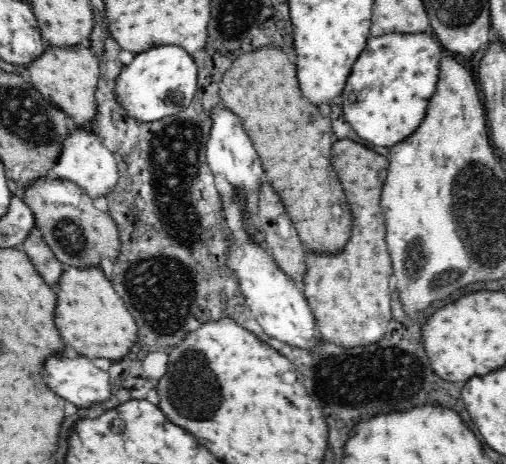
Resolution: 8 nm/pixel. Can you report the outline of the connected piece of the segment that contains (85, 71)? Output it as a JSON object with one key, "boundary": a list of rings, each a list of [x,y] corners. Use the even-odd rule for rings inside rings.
{"boundary":[[[48,45],[44,54],[28,66],[31,83],[45,99],[53,102],[59,109],[72,119],[80,129],[96,122],[94,116],[98,112],[96,90],[100,78],[98,57],[89,49],[78,46],[58,48]]]}

